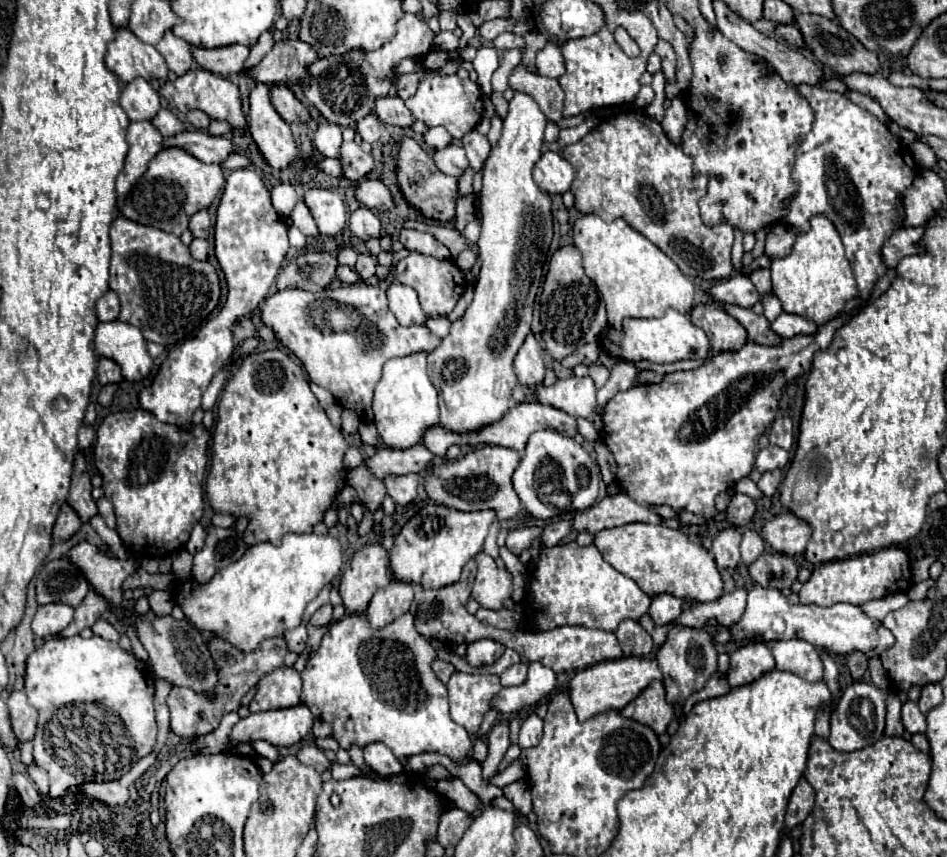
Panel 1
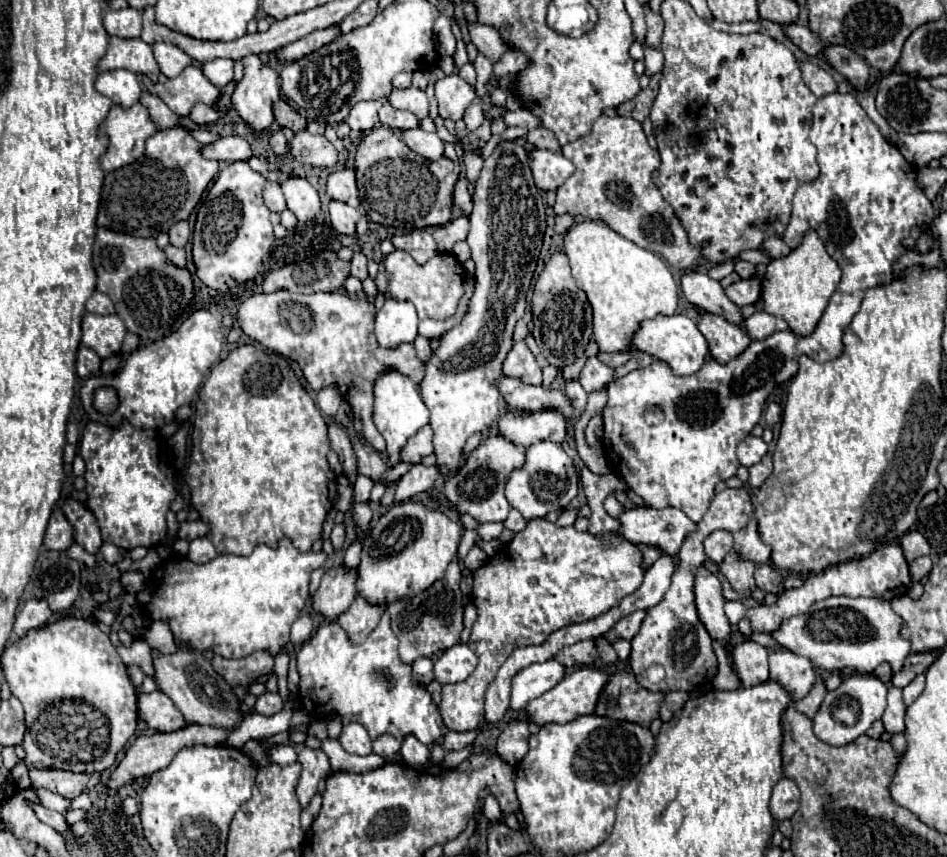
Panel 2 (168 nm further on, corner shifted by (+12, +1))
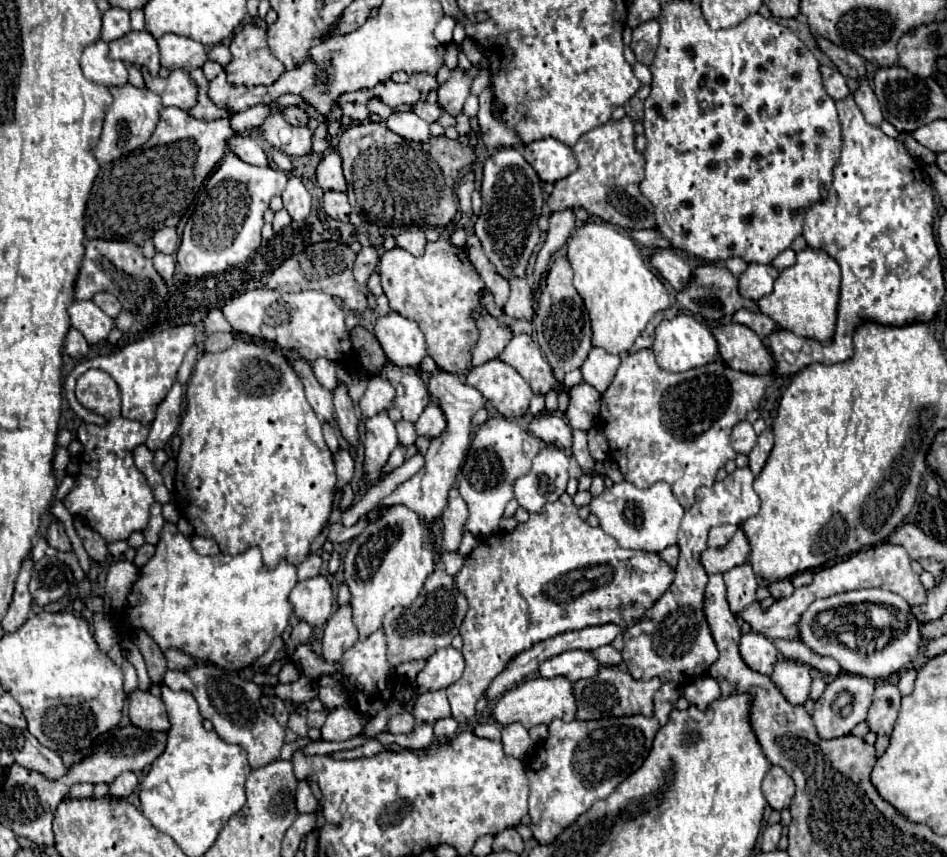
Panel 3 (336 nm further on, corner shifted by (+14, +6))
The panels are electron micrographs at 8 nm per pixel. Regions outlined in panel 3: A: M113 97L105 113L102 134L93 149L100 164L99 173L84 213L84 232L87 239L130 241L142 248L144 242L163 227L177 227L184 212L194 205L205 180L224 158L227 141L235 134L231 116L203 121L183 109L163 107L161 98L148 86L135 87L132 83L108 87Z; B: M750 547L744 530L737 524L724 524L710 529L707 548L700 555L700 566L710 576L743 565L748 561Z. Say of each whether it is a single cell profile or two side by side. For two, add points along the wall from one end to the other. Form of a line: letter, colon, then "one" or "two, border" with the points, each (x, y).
A: two, border (163, 108), (159, 111), (159, 119), (148, 140), (130, 152), (100, 165)
B: two, border (738, 527), (726, 544), (718, 547), (707, 547)

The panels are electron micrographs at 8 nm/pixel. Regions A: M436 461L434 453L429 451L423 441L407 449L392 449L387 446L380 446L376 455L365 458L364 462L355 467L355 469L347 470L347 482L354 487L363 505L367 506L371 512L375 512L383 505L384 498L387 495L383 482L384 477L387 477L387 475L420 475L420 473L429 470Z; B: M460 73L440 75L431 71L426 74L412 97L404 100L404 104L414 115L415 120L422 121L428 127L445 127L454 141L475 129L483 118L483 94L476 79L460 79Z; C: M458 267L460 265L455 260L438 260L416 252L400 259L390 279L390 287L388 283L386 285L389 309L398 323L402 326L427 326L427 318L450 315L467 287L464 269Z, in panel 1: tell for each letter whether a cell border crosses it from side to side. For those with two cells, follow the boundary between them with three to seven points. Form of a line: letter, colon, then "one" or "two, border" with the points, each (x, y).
A: two, border (364, 460), (373, 473), (382, 480)
B: one
C: two, border (393, 278), (406, 284), (415, 292), (419, 305), (427, 317)

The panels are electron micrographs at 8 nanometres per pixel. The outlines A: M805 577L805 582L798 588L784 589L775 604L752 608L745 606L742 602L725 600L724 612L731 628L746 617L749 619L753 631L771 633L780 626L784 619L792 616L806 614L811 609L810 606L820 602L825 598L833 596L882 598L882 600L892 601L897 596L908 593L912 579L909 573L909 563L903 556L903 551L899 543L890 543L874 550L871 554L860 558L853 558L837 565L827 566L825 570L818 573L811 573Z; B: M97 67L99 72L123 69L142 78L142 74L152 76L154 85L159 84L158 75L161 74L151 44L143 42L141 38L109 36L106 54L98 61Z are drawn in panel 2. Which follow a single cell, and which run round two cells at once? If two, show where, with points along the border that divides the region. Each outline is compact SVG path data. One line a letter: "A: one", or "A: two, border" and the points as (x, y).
A: one
B: one

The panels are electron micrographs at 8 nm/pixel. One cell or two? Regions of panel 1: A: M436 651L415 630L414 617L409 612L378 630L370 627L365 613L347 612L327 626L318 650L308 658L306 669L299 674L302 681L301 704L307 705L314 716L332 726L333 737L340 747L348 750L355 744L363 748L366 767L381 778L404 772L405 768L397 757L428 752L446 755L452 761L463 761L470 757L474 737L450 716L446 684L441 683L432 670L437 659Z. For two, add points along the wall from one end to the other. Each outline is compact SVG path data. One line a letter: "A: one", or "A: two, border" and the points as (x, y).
A: two, border (362, 747), (367, 742), (379, 740), (397, 756)

